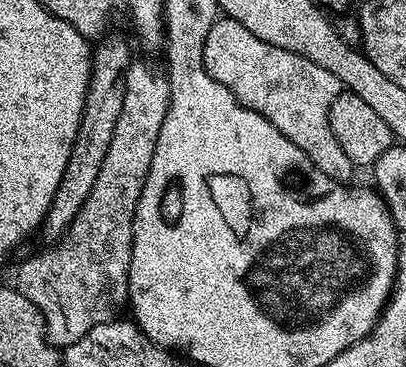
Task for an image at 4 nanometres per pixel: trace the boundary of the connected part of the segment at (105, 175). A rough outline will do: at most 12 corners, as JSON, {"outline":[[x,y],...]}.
{"outline":[[134,60],[91,196],[16,289],[75,344],[129,301],[133,217],[168,107]]}

